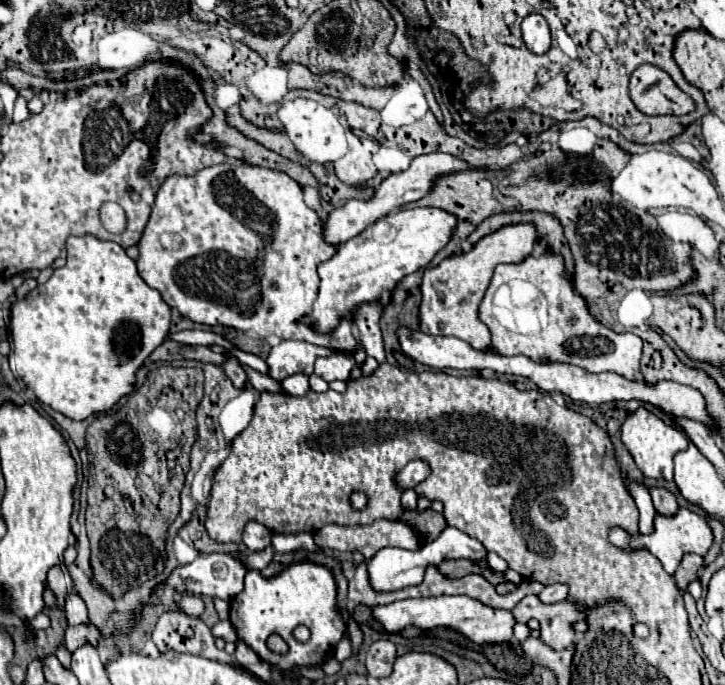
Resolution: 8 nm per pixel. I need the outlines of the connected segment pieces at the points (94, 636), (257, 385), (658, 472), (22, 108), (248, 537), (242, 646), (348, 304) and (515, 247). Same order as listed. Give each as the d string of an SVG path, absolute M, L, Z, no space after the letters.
M79 624L79 626L67 626L65 630L65 646L69 652L75 652L77 648L81 648L81 644L97 644L101 640L101 632L95 624Z
M241 364L241 366L243 366L243 368L245 368L245 372L247 372L249 384L251 384L257 392L283 392L281 384L277 384L277 382L275 382L275 380L271 380L269 376L259 374L257 370L253 370L253 368L245 366L245 364Z
M639 408L625 420L621 432L623 432L623 444L631 452L643 476L653 480L673 480L673 458L677 452L689 446L689 438L681 428L675 428L673 424L665 424L655 414L647 412L645 408Z
M19 96L19 98L17 98L17 102L15 102L15 112L13 112L13 122L17 124L17 122L23 122L23 120L27 120L27 118L29 118L27 102L25 102L25 98L23 98L23 96Z
M249 522L243 532L243 542L251 552L261 552L271 544L271 530L259 522Z
M238 640L235 651L236 662L243 667L249 667L260 662L260 658L243 641Z
M439 208L399 210L383 216L377 224L371 224L365 232L361 232L361 236L355 236L339 246L333 258L319 264L319 296L313 304L313 312L303 316L301 324L309 324L321 334L333 332L333 328L341 322L341 316L351 318L355 306L377 300L383 290L393 290L403 276L425 268L425 264L429 264L451 240L455 224L455 216Z
M513 224L497 230L491 236L479 240L469 254L455 254L443 260L435 268L427 268L421 282L421 306L419 306L419 330L425 334L457 336L477 350L487 350L491 336L483 322L477 318L477 308L489 286L497 264L521 264L531 254L537 242L535 228L529 224Z

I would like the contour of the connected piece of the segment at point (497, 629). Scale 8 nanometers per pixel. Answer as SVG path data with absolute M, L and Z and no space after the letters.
M439 596L439 598L421 598L421 600L399 600L387 606L375 606L371 616L381 622L387 634L397 634L407 626L415 626L419 630L433 630L433 628L451 628L471 642L483 644L507 644L511 640L511 630L515 626L515 618L509 610L503 608L489 608L469 596Z

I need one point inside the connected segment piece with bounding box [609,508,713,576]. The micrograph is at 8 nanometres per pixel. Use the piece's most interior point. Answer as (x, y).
(685, 532)

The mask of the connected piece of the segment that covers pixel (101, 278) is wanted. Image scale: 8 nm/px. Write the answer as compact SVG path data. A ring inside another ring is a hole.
M83 236L83 238L67 238L67 264L59 270L53 272L53 276L45 282L39 284L25 300L17 300L11 306L11 344L13 346L9 356L9 365L17 374L29 390L33 390L33 394L47 406L51 406L53 410L65 414L71 420L85 420L87 416L95 414L95 412L107 412L109 408L113 408L117 404L117 400L125 394L129 394L133 390L135 384L135 374L137 370L143 366L143 362L147 360L147 356L159 346L163 344L165 336L169 334L169 326L171 326L171 308L161 300L161 294L147 286L147 282L139 276L135 260L131 260L125 250L115 244L115 242L103 242L97 240L95 236Z

